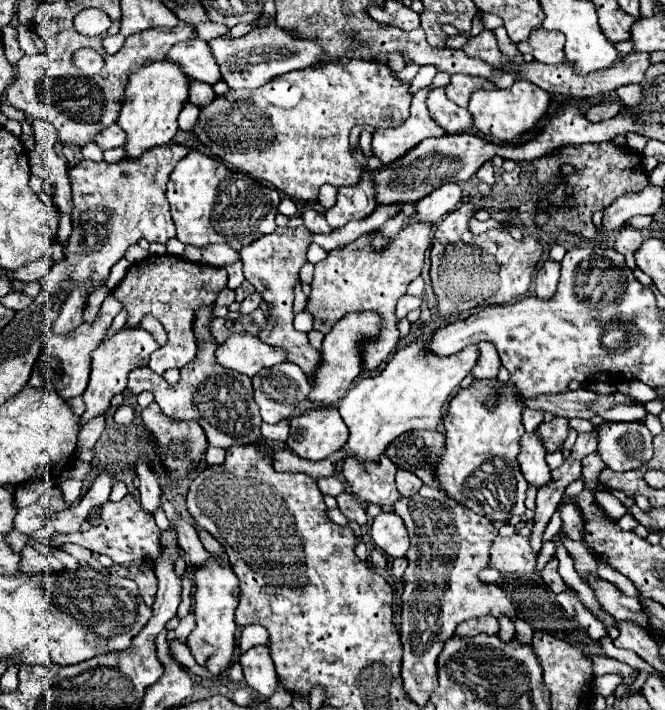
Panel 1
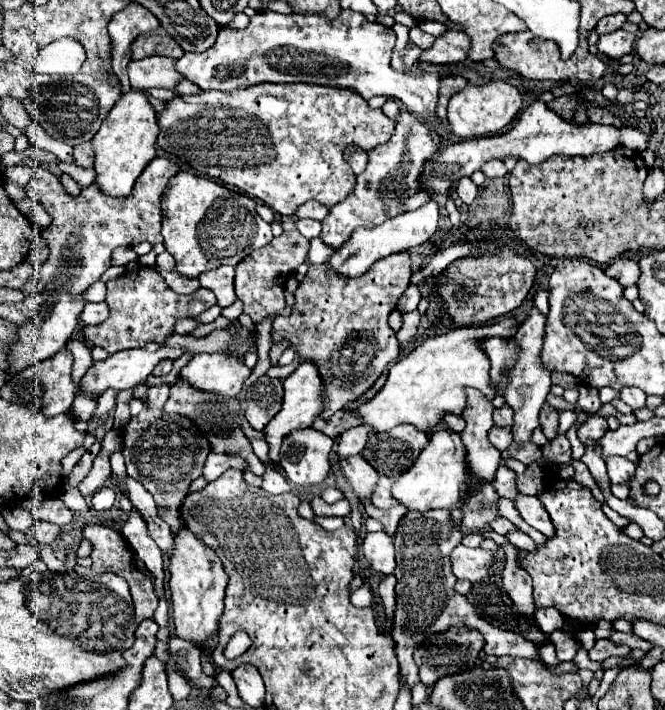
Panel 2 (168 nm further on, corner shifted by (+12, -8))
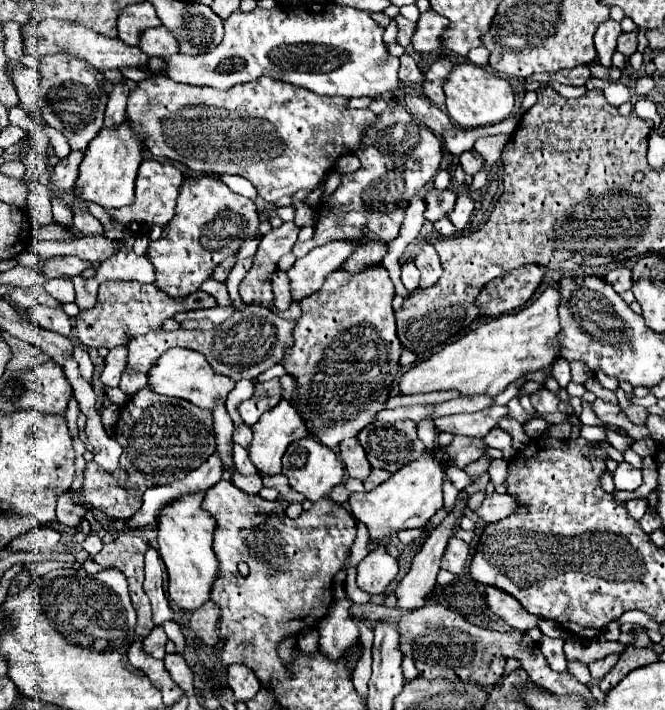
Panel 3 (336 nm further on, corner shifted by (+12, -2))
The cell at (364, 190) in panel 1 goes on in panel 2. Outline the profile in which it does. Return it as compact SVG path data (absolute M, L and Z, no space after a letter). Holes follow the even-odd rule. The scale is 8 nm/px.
M400 111L396 115L396 131L384 143L368 153L368 167L356 179L352 193L334 205L328 217L322 221L320 239L324 245L338 249L356 227L378 225L390 217L396 217L404 211L404 201L420 191L420 177L424 171L424 161L430 161L440 149L440 137L436 131L430 131L416 115Z

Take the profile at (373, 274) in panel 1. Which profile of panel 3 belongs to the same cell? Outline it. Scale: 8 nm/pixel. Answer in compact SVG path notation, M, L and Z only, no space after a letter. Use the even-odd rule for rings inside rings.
M374 265L358 273L350 271L334 271L328 275L324 287L314 291L312 295L300 301L302 317L296 321L292 331L294 343L286 351L282 363L286 373L294 375L298 381L298 393L302 407L300 415L306 419L308 431L314 431L320 443L334 449L342 443L342 439L356 437L374 415L382 409L384 399L390 393L390 385L400 369L400 339L396 335L396 321L392 311L394 299L394 283L384 265Z

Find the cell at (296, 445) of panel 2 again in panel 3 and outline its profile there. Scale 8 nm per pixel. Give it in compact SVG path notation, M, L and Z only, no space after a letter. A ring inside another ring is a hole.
M304 437L304 439L298 439L298 441L290 443L284 457L282 457L282 465L284 465L284 475L288 477L290 485L298 493L308 497L310 501L318 501L324 495L328 495L330 489L334 485L338 485L342 481L342 477L344 477L344 465L336 457L336 453L332 449L324 447L322 443L318 443L312 437Z

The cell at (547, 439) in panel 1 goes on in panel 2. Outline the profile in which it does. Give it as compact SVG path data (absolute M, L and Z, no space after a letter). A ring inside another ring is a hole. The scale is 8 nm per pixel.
M544 403L544 409L540 409L540 427L548 439L556 437L558 431L558 411L552 409L548 403Z

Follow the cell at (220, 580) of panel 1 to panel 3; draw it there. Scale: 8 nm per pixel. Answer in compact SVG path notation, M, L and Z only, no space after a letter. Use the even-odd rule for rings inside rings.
M204 493L184 495L176 499L172 505L166 507L166 511L160 513L160 519L156 525L158 551L168 569L168 593L170 593L170 599L184 613L194 613L206 601L210 601L212 585L220 569L220 561L212 547L216 521L212 519L212 515L208 515L208 511L202 511L200 507L202 497Z

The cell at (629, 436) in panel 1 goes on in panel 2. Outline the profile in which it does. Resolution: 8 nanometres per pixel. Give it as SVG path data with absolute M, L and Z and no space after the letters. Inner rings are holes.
M608 457L606 459L606 465L608 465L608 475L610 475L610 483L612 485L622 485L622 483L628 483L632 477L634 477L634 463L630 463L628 459L624 457Z

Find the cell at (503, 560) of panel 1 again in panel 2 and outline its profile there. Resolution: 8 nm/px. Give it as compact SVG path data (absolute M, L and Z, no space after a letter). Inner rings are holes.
M458 545L450 553L450 561L452 561L452 573L458 579L466 579L466 581L478 583L478 581L484 581L486 577L492 575L494 553L492 551L484 551L480 547L470 549L470 547Z

